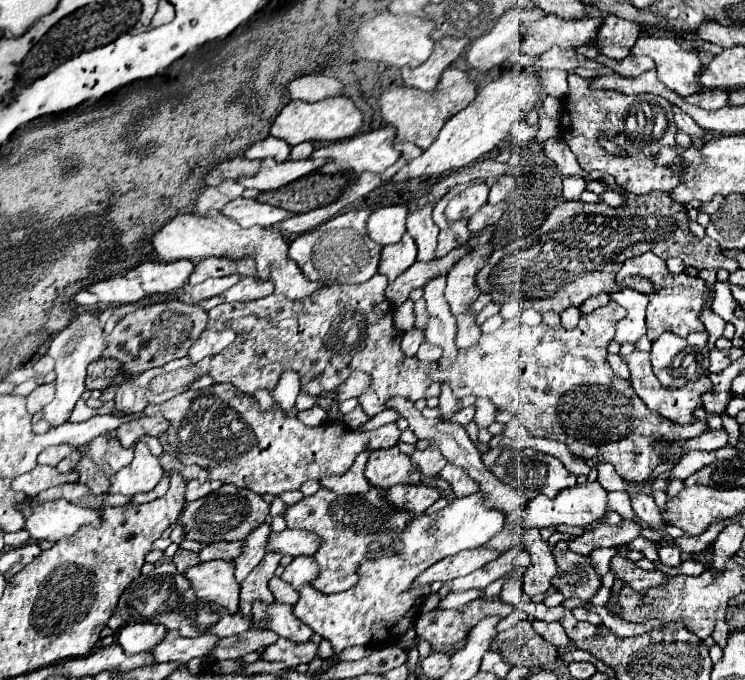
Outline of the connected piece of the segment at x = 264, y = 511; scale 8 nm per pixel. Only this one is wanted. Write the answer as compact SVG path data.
M223 484L219 490L189 502L183 510L183 514L177 520L177 526L171 532L171 542L181 544L183 540L191 538L201 544L221 542L221 540L245 540L255 528L259 528L269 514L269 504L247 488L237 488L235 484Z

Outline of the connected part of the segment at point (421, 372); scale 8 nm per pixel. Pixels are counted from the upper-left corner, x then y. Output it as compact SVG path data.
M383 274L373 276L371 280L363 284L335 284L335 286L323 286L315 294L303 298L303 300L287 300L281 294L271 294L267 298L259 298L253 302L237 302L229 306L223 314L223 306L209 310L209 328L213 322L225 322L227 328L237 332L237 338L233 344L229 344L221 354L217 354L211 360L209 376L217 382L229 382L237 386L243 394L253 396L257 390L275 390L277 380L285 370L295 370L299 374L301 390L307 391L313 396L321 396L322 392L332 392L343 383L352 370L361 370L371 376L373 384L367 388L367 392L359 398L361 408L367 416L375 416L381 410L387 410L387 402L391 398L407 398L411 402L417 402L421 398L431 398L441 394L441 384L431 378L431 372L435 370L435 364L419 364L417 358L407 358L401 348L401 336L393 326L393 308L385 298L387 278Z

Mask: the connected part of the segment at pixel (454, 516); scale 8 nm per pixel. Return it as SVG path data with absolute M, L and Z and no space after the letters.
M477 492L465 498L455 498L437 514L417 516L415 520L411 520L407 530L399 534L399 540L395 540L395 544L387 548L387 552L383 552L375 560L363 560L363 564L359 566L359 584L347 592L317 592L315 588L311 588L311 580L317 572L315 562L309 556L295 558L281 576L299 592L299 602L293 606L295 616L313 632L327 638L333 644L335 654L339 654L347 646L357 644L379 646L397 642L399 634L403 634L407 626L417 620L419 608L429 596L429 586L409 590L409 584L415 580L415 576L419 576L419 572L423 572L437 560L443 560L461 550L483 546L503 528L505 514L497 508L487 508L485 502L487 496L483 492Z

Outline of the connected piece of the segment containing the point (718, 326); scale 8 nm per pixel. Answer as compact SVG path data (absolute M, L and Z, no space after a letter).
M709 310L703 312L701 320L703 320L703 324L705 324L707 332L709 332L709 350L715 350L715 348L717 348L715 342L723 336L723 330L725 330L725 324L727 324L727 322L725 322L721 316L717 316L717 314L709 312Z

